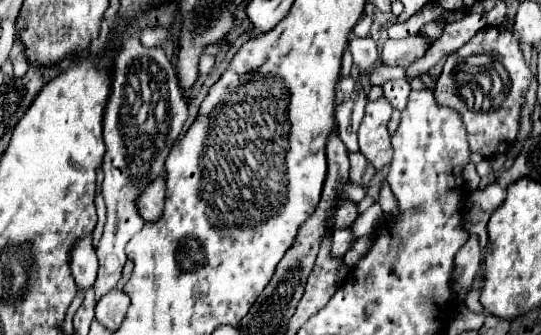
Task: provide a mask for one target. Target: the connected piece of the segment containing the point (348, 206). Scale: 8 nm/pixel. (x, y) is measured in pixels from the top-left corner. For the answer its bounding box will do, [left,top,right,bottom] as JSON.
[334,201,358,229]

